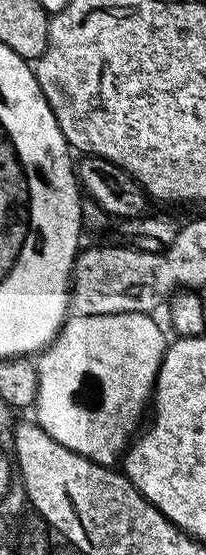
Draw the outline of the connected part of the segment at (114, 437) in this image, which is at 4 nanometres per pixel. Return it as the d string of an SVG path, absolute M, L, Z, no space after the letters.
M147 312L114 316L73 314L66 319L56 338L35 360L39 374L35 420L51 434L51 438L55 438L55 442L63 442L63 446L93 463L113 466L122 459L131 440L129 424L135 423L144 412L146 415L153 387L157 385L159 366L165 357L167 339L153 319Z

